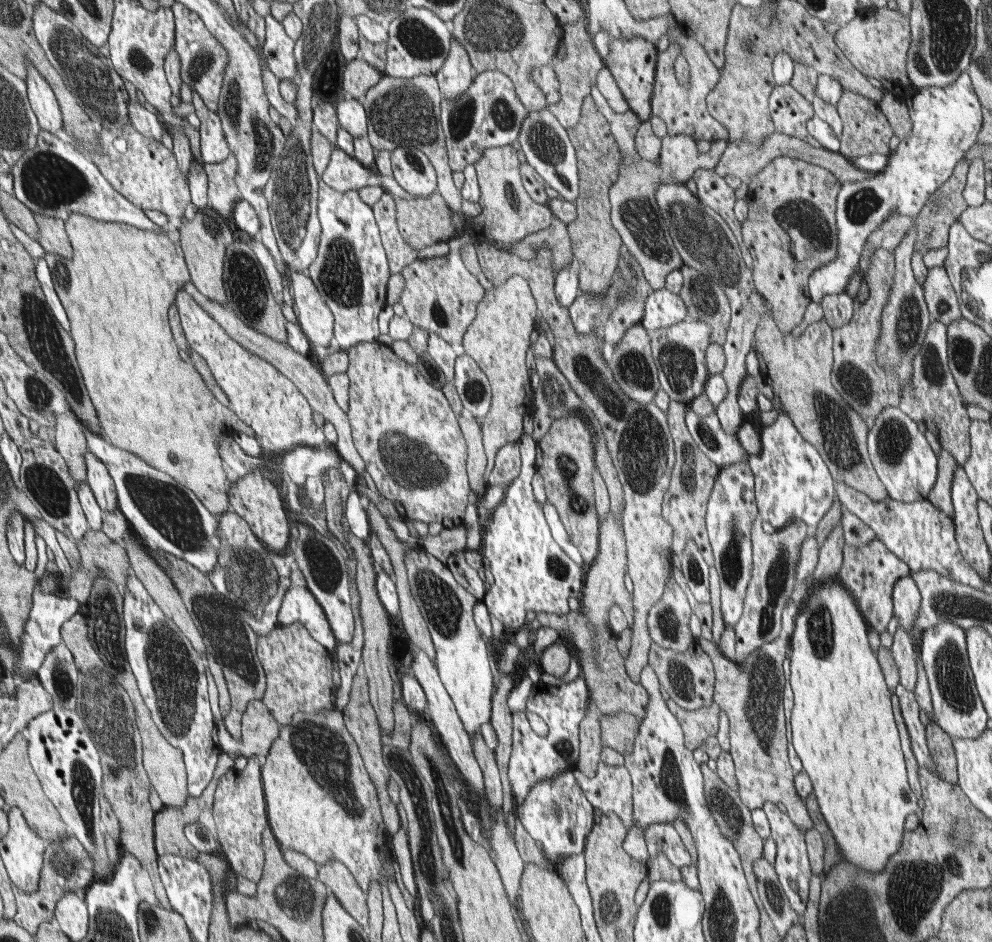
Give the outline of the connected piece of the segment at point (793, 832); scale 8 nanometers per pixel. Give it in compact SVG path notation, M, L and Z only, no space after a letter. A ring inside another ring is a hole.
M768 801L766 805L759 811L763 813L771 826L771 838L776 844L777 852L773 864L779 886L794 912L800 915L806 909L806 900L808 900L809 879L812 877L812 870L807 856L807 845L805 844L805 834L798 829L792 820L787 816L786 812L778 809L776 803Z

